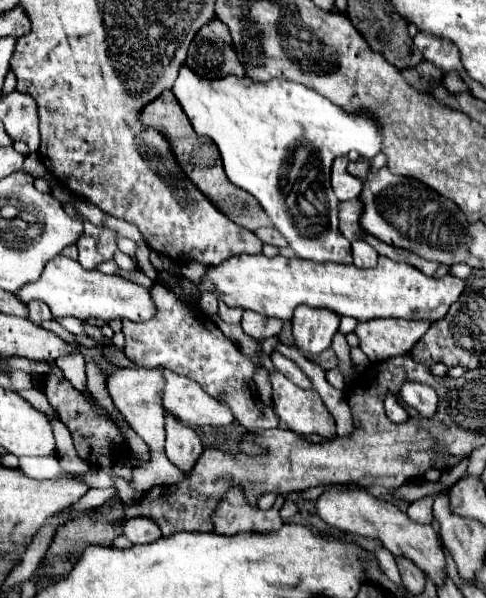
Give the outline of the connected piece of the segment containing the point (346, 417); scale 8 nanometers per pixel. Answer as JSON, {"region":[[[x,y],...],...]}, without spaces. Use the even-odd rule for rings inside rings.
{"region":[[[278,343],[276,351],[284,353],[288,359],[292,359],[294,363],[298,363],[302,367],[302,371],[308,375],[308,379],[312,381],[312,387],[322,395],[322,401],[326,403],[328,411],[332,413],[332,417],[336,419],[336,429],[338,429],[338,435],[352,435],[354,431],[354,425],[352,425],[352,413],[350,413],[350,407],[348,407],[348,401],[346,401],[346,393],[334,389],[326,377],[324,377],[324,369],[318,367],[318,365],[310,365],[302,353],[296,349],[296,347],[286,347],[282,343]]]}

